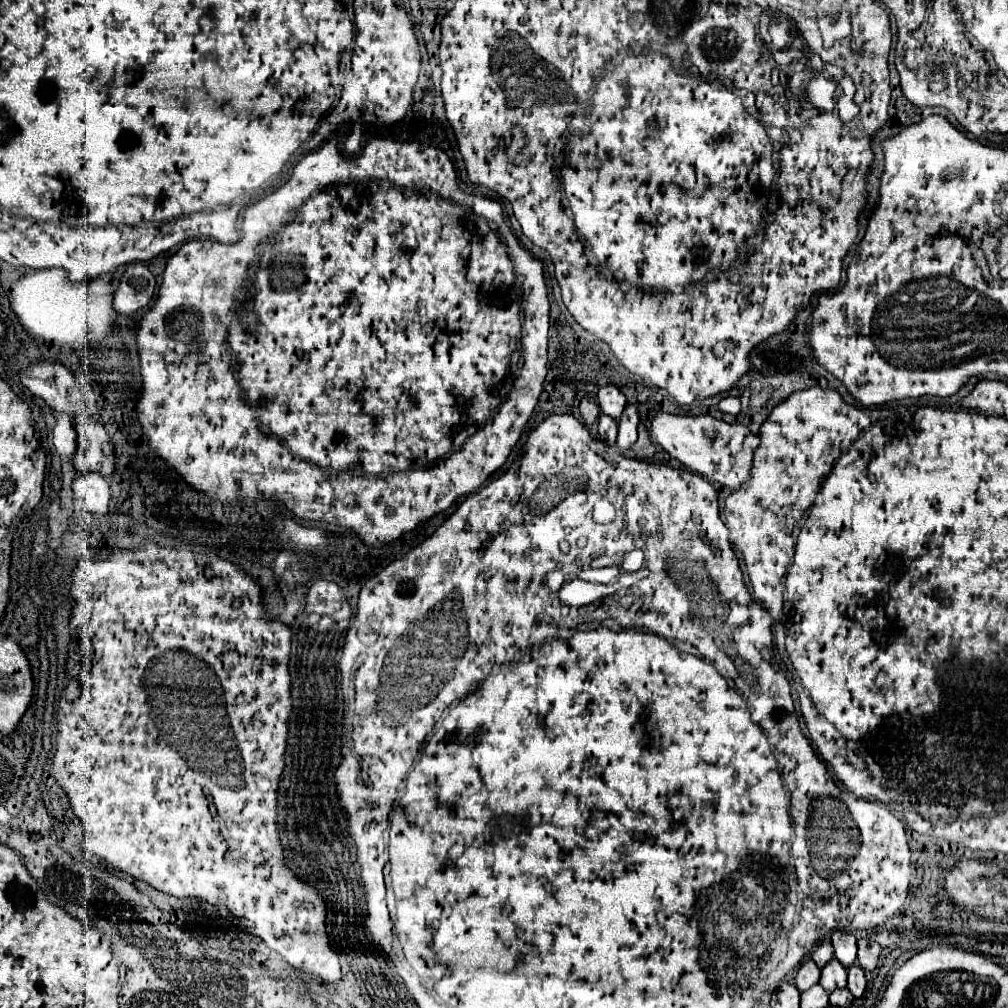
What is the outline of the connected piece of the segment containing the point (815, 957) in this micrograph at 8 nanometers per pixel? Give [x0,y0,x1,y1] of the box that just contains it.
[812,937,834,969]

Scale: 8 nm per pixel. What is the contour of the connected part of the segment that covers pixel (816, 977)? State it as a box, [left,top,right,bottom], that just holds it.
[796,961,820,991]

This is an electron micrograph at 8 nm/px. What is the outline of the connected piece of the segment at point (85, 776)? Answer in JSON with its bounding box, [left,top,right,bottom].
[52,545,342,983]

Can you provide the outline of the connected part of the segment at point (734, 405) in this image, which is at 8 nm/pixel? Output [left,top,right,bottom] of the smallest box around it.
[718,397,740,415]

